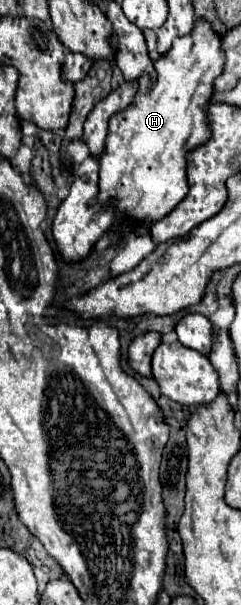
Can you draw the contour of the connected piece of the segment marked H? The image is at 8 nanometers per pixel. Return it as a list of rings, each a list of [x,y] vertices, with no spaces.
[[[197,17],[193,31],[177,37],[173,47],[153,61],[157,73],[153,83],[147,75],[139,79],[139,85],[137,81],[125,81],[97,103],[85,121],[83,133],[83,141],[89,145],[91,155],[97,157],[105,151],[101,157],[97,199],[107,201],[115,197],[121,215],[149,227],[187,195],[185,153],[205,143],[211,135],[207,109],[215,91],[213,81],[221,75],[223,65],[225,51],[221,49],[221,37],[207,19]]]

